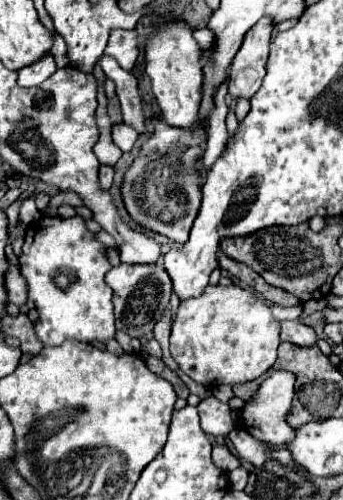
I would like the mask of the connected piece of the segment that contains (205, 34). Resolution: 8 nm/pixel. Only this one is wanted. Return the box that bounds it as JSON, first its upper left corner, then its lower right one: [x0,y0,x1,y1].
[193,28,213,52]

